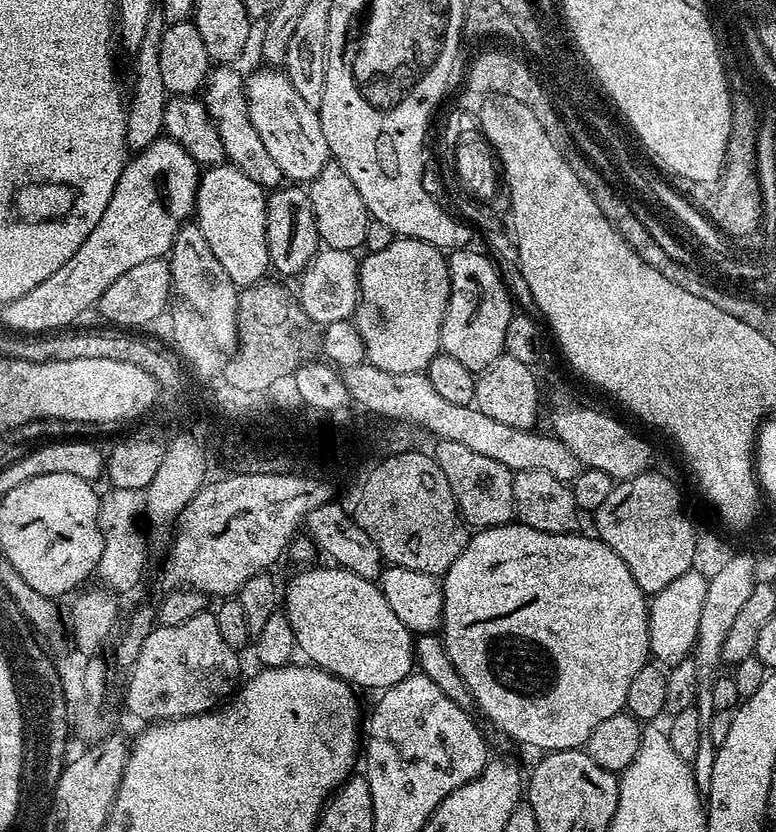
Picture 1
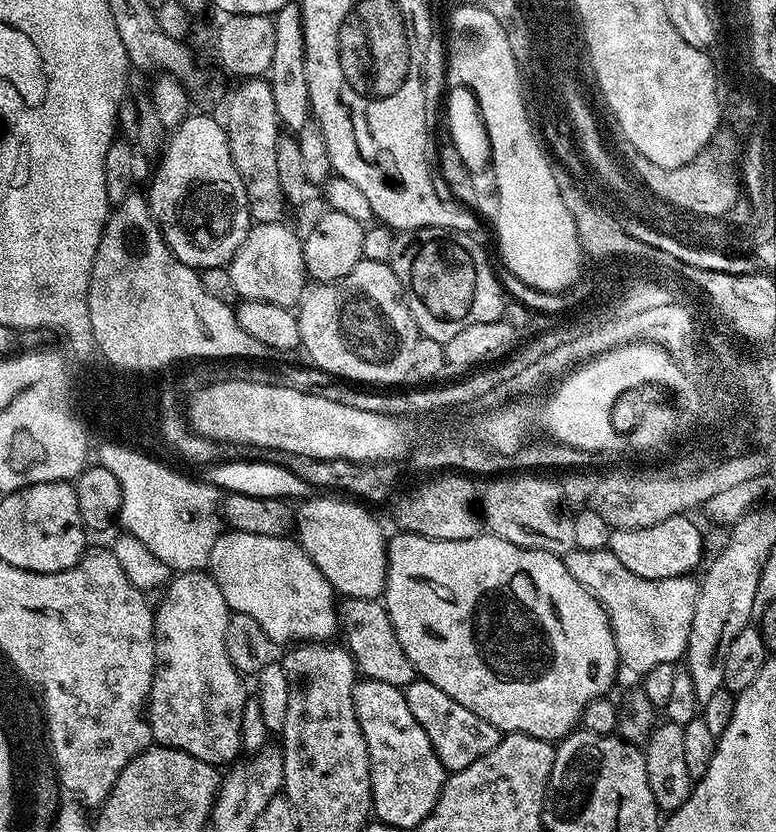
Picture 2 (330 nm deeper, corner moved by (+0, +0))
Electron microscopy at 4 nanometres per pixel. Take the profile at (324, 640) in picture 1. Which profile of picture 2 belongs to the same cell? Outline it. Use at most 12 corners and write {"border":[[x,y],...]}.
{"border":[[224,530],[207,571],[273,645],[328,642],[338,593],[288,536]]}

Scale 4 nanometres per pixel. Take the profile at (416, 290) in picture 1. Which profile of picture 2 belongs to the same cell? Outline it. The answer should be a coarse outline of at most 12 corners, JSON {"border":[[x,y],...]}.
{"border":[[362,259],[298,305],[322,371],[412,376],[418,333],[391,263]]}

